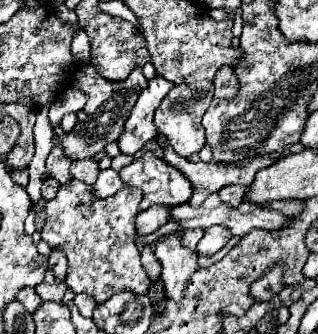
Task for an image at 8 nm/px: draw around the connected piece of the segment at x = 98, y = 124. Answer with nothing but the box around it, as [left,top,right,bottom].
[58,68,148,162]

